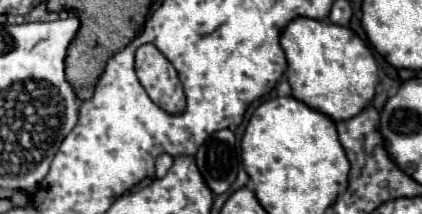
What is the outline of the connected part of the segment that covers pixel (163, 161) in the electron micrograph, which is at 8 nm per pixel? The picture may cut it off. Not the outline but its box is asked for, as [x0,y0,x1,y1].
[155,154,174,179]

